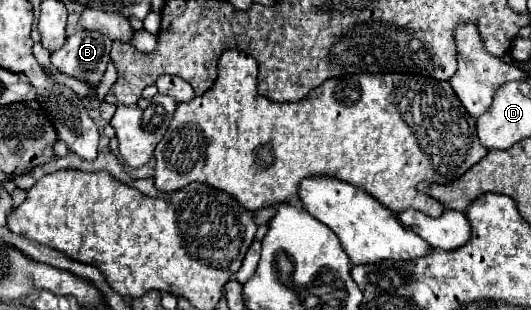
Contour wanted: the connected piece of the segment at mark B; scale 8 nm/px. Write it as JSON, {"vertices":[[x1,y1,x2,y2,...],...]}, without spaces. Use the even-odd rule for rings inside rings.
{"vertices":[[76,32,66,38,66,44,52,52,52,66,72,78,78,78,88,86,88,102,94,110,100,108,98,86,110,62,112,40,100,32]]}

